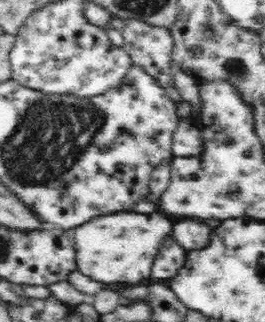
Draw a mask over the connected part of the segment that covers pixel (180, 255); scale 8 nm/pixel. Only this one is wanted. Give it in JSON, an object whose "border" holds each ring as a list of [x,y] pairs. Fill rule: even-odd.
{"border":[[[165,236],[152,261],[151,277],[163,280],[175,276],[183,268],[187,252],[171,236]]]}

